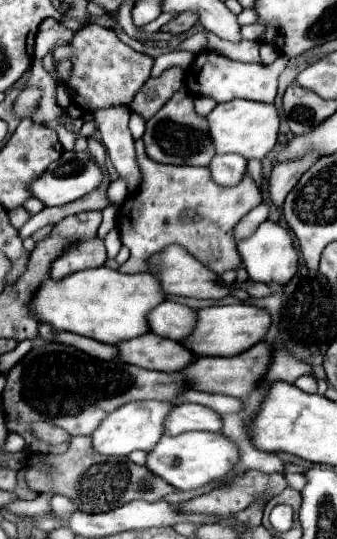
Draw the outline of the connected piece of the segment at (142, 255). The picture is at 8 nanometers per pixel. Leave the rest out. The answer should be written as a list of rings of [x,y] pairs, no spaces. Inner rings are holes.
[[[135,141],[137,161],[143,171],[143,181],[137,191],[131,191],[127,199],[117,209],[117,227],[125,247],[129,247],[131,257],[119,267],[123,273],[147,271],[147,261],[161,253],[161,243],[177,243],[185,247],[193,257],[215,273],[225,273],[241,265],[241,255],[237,253],[237,243],[233,237],[235,225],[261,201],[263,195],[249,177],[235,187],[221,187],[213,181],[207,167],[179,167],[163,165],[147,157],[143,141]],[[199,239],[205,239],[209,247],[199,249]]]

